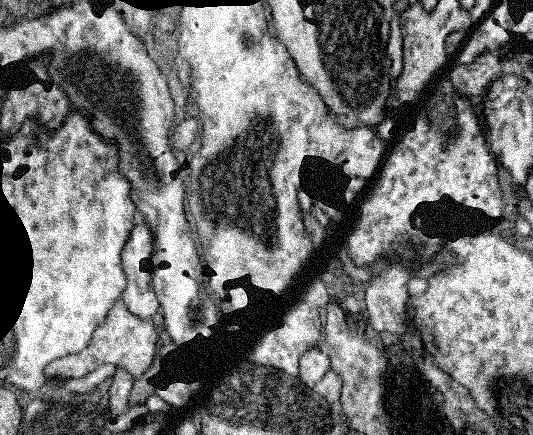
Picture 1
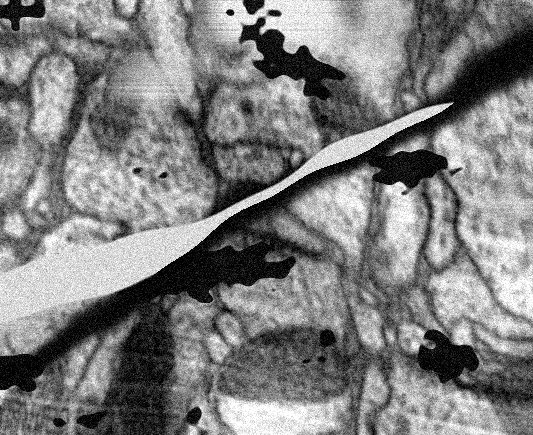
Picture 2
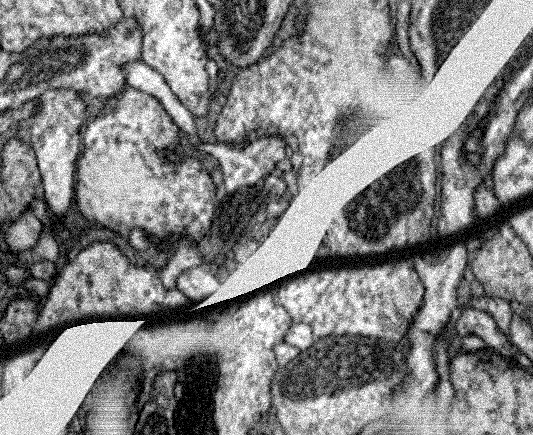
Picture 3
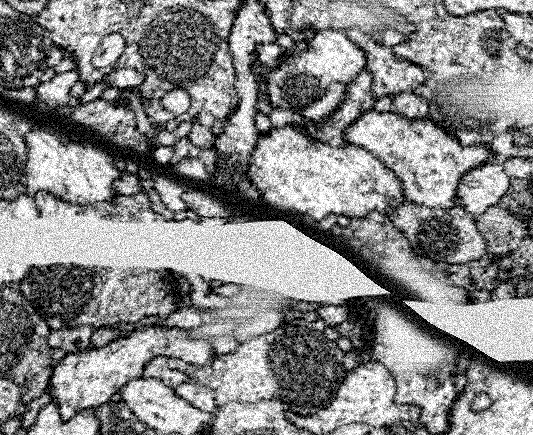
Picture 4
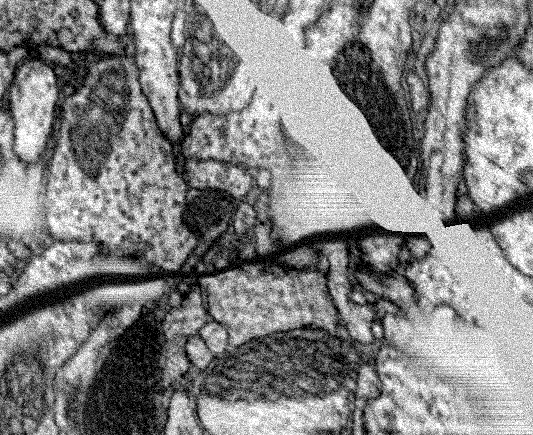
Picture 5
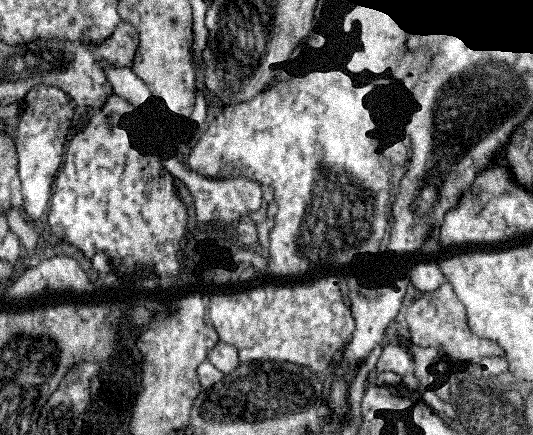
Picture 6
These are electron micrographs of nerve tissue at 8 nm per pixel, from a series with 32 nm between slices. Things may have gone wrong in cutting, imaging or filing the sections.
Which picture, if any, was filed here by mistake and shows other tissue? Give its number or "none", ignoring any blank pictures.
4

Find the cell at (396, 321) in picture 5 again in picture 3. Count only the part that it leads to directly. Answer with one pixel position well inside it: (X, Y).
(471, 322)

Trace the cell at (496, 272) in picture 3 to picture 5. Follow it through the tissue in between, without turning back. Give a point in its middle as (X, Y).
(442, 276)

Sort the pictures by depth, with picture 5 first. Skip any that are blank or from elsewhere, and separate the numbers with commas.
5, 2, 1, 6, 3

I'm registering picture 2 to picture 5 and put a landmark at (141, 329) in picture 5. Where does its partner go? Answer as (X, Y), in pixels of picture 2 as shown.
(151, 324)

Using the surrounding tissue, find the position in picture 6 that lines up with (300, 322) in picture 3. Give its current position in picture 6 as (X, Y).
(229, 344)

